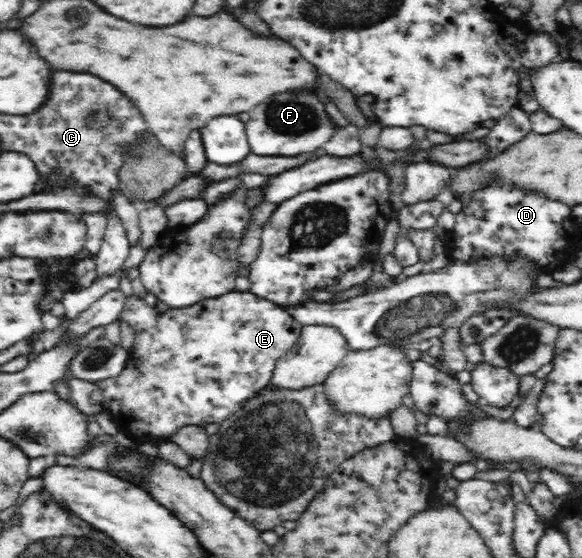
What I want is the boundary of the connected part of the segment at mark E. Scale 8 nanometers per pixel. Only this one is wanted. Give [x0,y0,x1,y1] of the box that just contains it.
[96,290,303,443]

